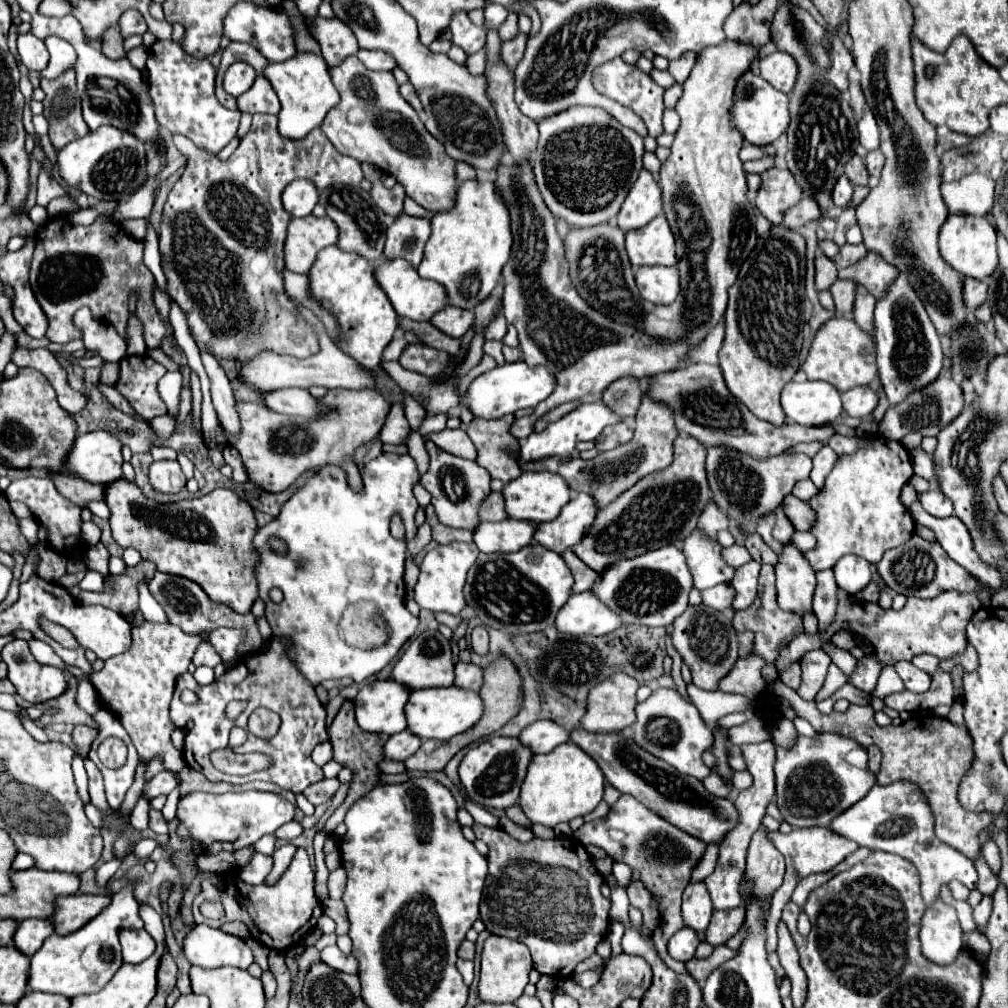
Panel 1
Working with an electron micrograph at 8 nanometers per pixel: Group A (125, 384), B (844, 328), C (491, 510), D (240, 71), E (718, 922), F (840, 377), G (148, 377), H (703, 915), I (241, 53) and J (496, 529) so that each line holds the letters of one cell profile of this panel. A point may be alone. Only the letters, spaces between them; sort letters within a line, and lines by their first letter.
A G
B F
C
D
E
H
I
J

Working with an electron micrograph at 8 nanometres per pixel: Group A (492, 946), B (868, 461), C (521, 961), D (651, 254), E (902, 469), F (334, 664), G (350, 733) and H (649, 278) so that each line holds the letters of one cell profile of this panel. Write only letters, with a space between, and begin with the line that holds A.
A C
B E
D
F
G
H

